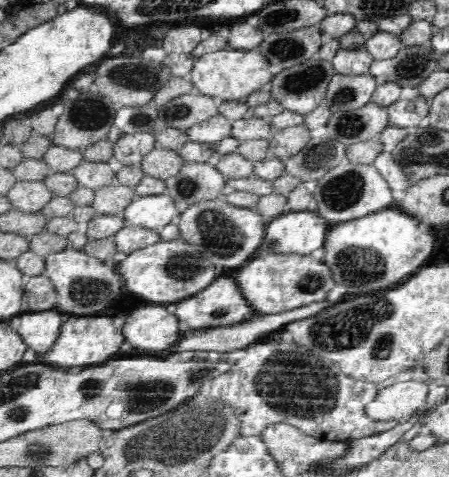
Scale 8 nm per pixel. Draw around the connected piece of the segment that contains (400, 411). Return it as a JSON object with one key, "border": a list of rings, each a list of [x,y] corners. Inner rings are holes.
{"border":[[[409,380],[381,387],[376,398],[366,406],[372,419],[403,420],[414,414],[421,405],[426,404],[428,382]]]}

